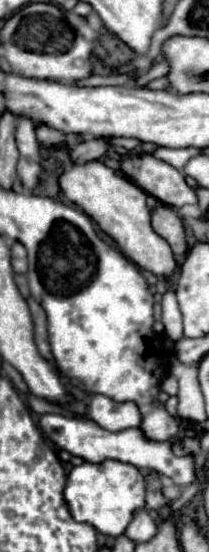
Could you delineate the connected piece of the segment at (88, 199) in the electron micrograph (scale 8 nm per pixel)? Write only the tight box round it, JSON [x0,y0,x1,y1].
[59,161,175,275]

